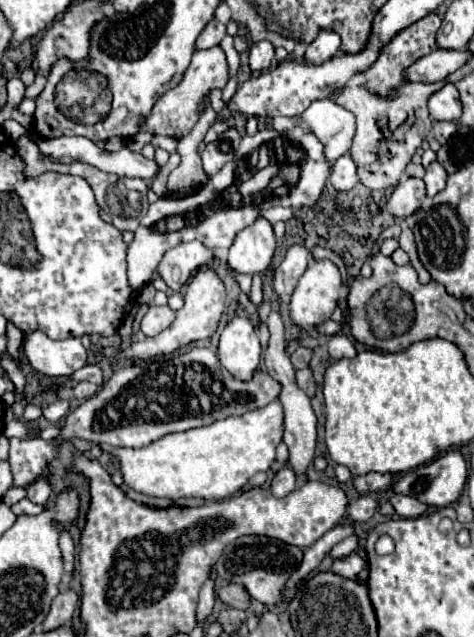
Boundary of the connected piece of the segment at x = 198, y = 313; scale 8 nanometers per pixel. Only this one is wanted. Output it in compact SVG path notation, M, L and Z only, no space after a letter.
M201 267L195 275L193 275L193 279L189 281L189 285L187 285L187 291L185 291L185 295L183 295L183 299L185 299L185 305L183 305L183 309L179 309L177 311L177 319L171 323L171 327L169 329L165 329L163 333L159 333L159 335L155 335L153 339L143 339L143 341L137 341L137 343L133 343L129 349L125 349L125 351L121 351L121 353L117 353L117 351L113 351L113 349L101 349L105 355L107 355L107 359L121 359L121 357L139 357L139 359L149 359L149 357L155 357L155 355L165 355L165 353L173 353L173 351L177 351L179 347L183 347L183 345L187 345L187 343L191 343L191 341L199 341L199 339L207 339L207 337L211 337L215 331L217 331L217 325L219 325L219 319L221 319L221 315L223 315L223 311L225 311L225 297L227 297L227 291L225 291L225 285L223 285L223 281L221 281L221 277L217 275L217 271L215 269L211 269L211 267Z

